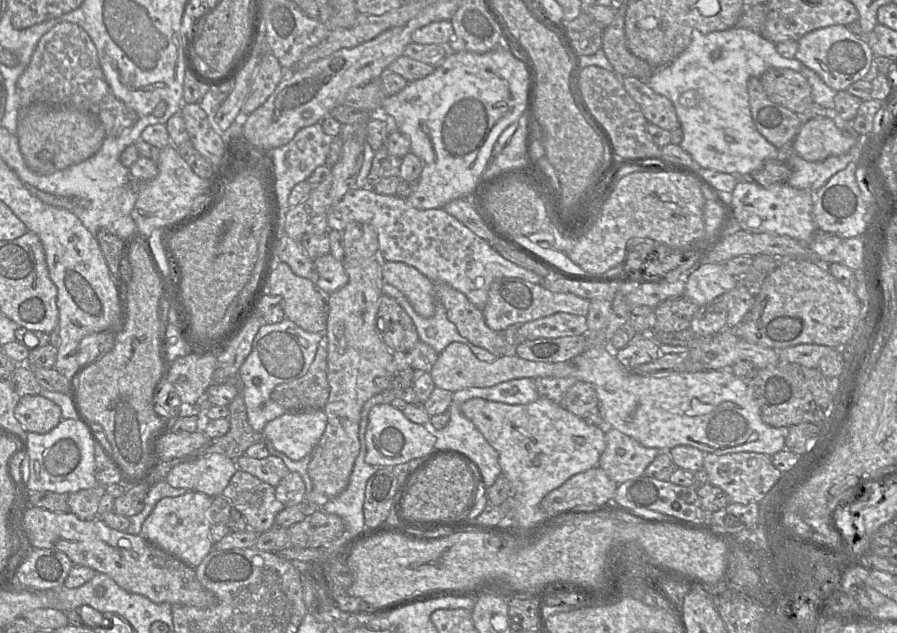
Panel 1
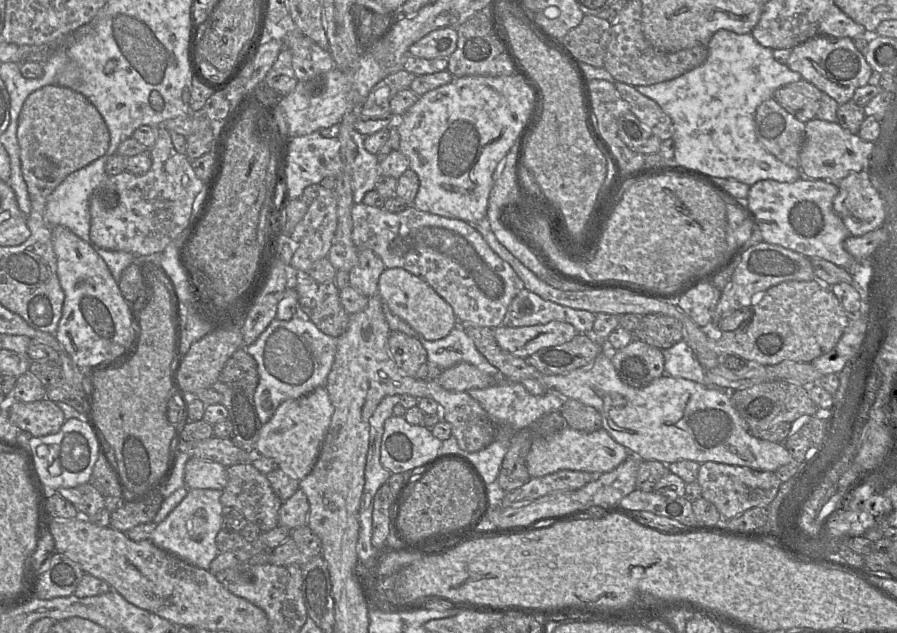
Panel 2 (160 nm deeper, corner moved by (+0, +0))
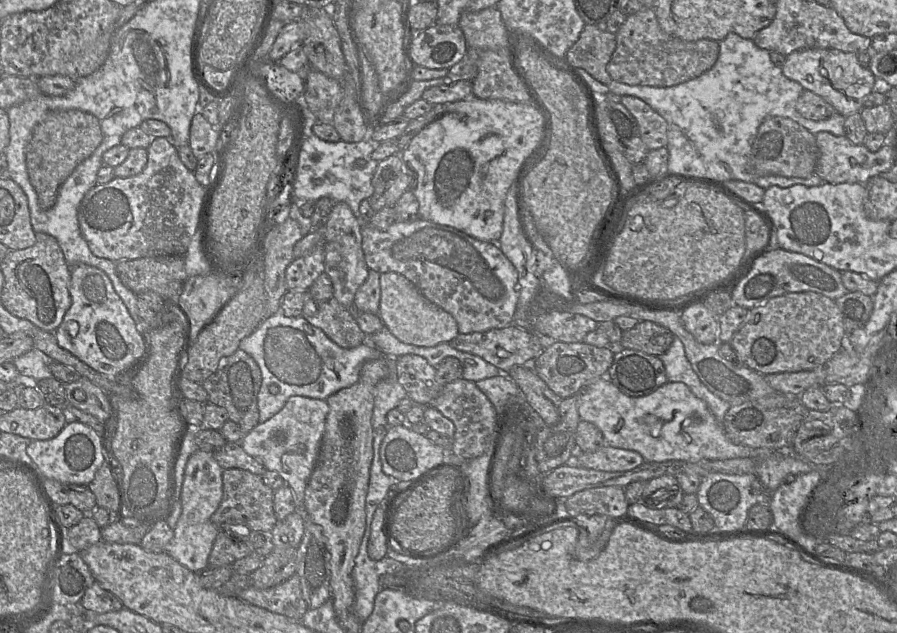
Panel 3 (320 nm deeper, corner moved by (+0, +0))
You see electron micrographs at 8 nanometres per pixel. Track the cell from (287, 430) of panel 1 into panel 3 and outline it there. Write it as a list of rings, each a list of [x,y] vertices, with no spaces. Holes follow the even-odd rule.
[[[292,396],[285,406],[264,423],[258,424],[241,440],[242,448],[260,459],[267,470],[278,472],[294,493],[298,510],[304,516],[305,491],[318,461],[329,405],[326,400]]]

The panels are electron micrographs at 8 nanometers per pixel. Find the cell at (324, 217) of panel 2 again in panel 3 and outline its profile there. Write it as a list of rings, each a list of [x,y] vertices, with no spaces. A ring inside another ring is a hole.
[[[322,237],[321,243],[317,244],[308,255],[294,259],[286,269],[286,285],[288,290],[309,290],[313,282],[320,274],[325,272],[325,249]]]

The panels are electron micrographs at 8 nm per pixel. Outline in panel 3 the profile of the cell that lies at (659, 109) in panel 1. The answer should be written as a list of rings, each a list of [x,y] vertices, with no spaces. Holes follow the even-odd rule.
[[[622,96],[620,102],[635,118],[640,136],[649,150],[656,150],[667,146],[668,124],[658,112],[635,96]]]

